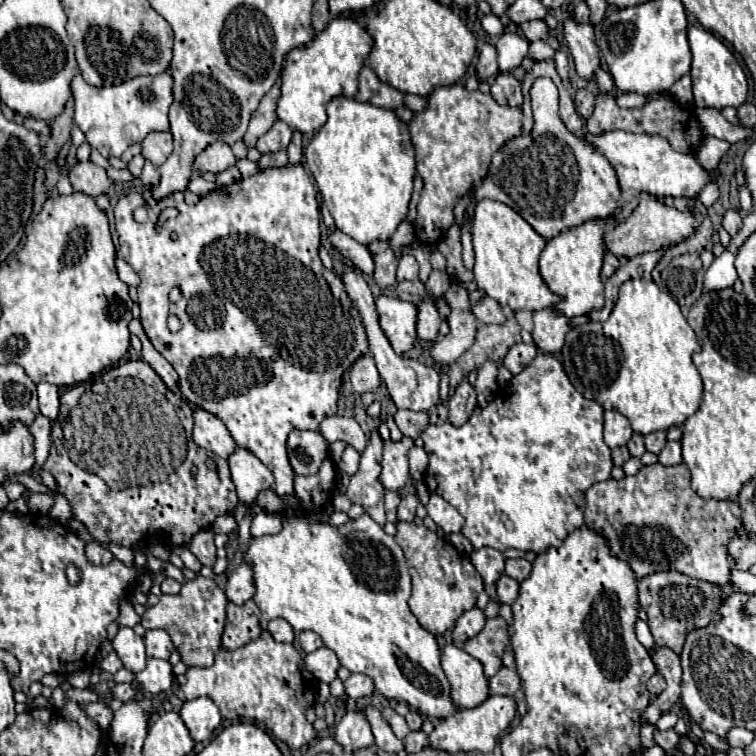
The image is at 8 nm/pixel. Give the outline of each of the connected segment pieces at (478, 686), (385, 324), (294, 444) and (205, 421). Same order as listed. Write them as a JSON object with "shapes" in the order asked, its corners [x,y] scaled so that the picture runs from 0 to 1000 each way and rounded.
{"shapes":[[[[601,851],[585,858],[585,882],[598,906],[598,925],[608,938],[632,935],[648,919],[638,877]]],[[[503,390],[497,396],[497,406],[505,435],[511,438],[511,446],[521,464],[532,470],[545,462],[550,451],[550,401]]],[[[386,570],[381,578],[381,604],[392,628],[415,628],[434,604],[434,586],[418,570]]],[[[270,541],[257,546],[257,583],[294,607],[302,607],[312,597],[312,583],[304,578],[299,562]]]]}

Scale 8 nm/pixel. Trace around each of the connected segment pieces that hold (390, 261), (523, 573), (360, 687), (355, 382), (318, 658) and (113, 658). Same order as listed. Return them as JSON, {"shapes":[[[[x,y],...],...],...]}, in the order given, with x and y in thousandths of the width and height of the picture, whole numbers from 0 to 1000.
{"shapes":[[[[495,319],[487,324],[487,329],[495,335],[495,369],[508,382],[524,374],[524,337],[513,327],[513,319]]],[[[669,739],[669,761],[683,766],[685,771],[690,771],[704,755],[704,747],[696,739]]],[[[463,893],[455,901],[455,911],[458,911],[458,919],[460,922],[474,925],[474,927],[481,927],[484,922],[492,919],[495,903],[492,903],[492,898],[487,893]]],[[[479,470],[471,475],[463,491],[463,507],[468,520],[479,522],[484,517],[497,517],[503,512],[503,496],[497,491],[497,480],[492,470]]],[[[423,856],[402,869],[402,880],[421,901],[439,903],[444,898],[444,888],[450,882],[450,874],[442,861],[437,861],[434,856]]],[[[148,861],[148,864],[143,864],[143,869],[140,869],[140,872],[135,872],[135,874],[132,874],[132,882],[135,882],[135,888],[153,890],[156,885],[161,885],[161,874],[159,874],[159,872],[156,872],[156,866]]]]}

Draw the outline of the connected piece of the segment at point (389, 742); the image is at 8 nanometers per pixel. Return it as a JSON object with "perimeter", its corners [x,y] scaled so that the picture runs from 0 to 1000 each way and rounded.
{"perimeter":[[[484,933],[481,938],[484,943],[484,951],[492,962],[492,970],[495,970],[495,980],[497,985],[511,993],[511,996],[526,996],[534,991],[534,983],[516,967],[516,959],[505,951],[505,943],[495,935],[495,933]]]}

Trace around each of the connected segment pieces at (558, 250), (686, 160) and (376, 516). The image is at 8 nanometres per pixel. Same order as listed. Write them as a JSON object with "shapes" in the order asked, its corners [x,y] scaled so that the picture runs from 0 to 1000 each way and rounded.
{"shapes":[[[[812,287],[802,290],[780,290],[772,292],[765,300],[749,303],[733,316],[722,321],[722,329],[714,337],[714,361],[725,380],[743,390],[743,401],[735,403],[738,411],[749,414],[749,419],[762,419],[780,414],[786,409],[799,406],[799,374],[796,374],[796,345],[802,321],[799,321],[799,308],[807,298],[812,298]]],[[[775,173],[767,181],[807,213],[823,253],[854,253],[868,261],[921,261],[923,253],[939,239],[939,234],[947,231],[929,224],[915,202],[892,200],[876,181],[860,181],[854,176],[841,179],[831,173],[799,173],[794,179]]],[[[495,570],[487,581],[487,591],[479,599],[474,623],[463,631],[458,657],[466,665],[481,671],[481,679],[489,681],[500,694],[511,692],[508,681],[508,652],[511,647],[503,639],[503,610],[505,610],[505,578]]]]}

